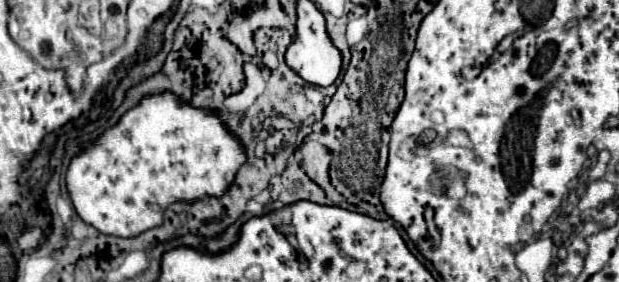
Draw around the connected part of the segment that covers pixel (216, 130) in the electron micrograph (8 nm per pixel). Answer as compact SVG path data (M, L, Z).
M161 93L143 99L141 105L129 109L97 143L85 145L83 153L73 157L69 165L67 187L73 205L85 223L105 235L137 237L139 233L163 223L163 211L171 201L193 201L203 199L205 195L223 195L243 163L243 145L225 129L215 113L185 105L175 93Z

